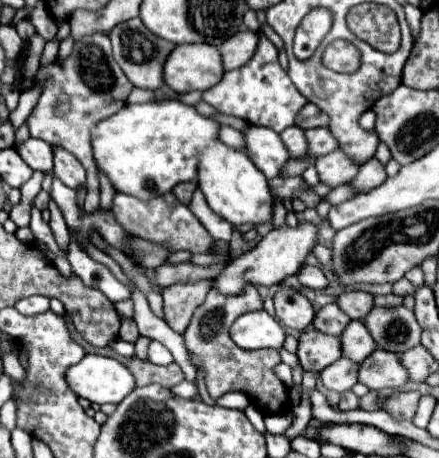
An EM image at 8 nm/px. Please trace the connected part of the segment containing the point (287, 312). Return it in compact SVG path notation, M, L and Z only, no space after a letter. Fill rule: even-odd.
M281 289L275 295L277 317L293 331L303 331L311 325L315 311L305 295L295 289Z

